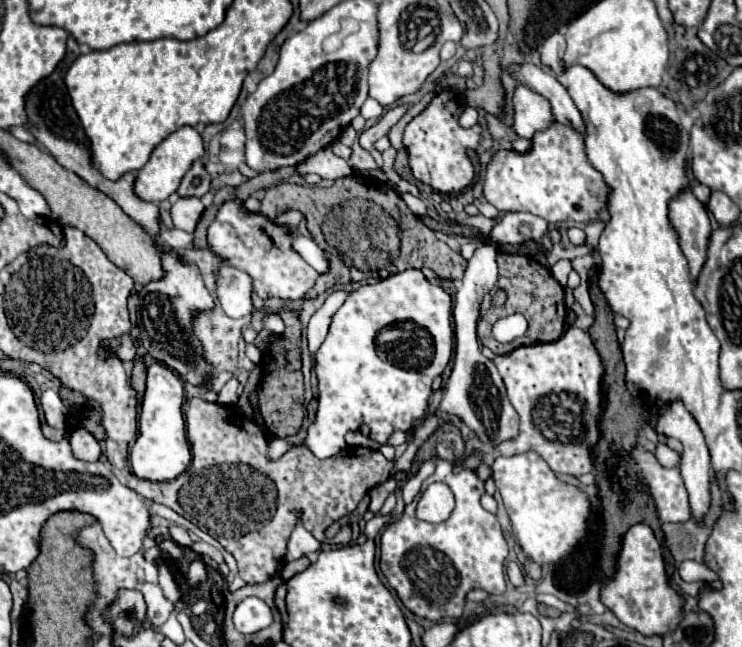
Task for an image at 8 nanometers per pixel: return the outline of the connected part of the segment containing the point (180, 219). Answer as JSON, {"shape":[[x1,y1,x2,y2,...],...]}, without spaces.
{"shape":[[179,197,171,207,171,219,177,229,183,229,187,233,195,231,197,219,203,213,203,203,199,197]]}

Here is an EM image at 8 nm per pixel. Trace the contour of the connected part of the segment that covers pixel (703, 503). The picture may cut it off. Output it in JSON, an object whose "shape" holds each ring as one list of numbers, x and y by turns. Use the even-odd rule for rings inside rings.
{"shape":[[671,403,669,409,659,417,657,421,657,433,663,433,667,437,675,437,683,443,683,453,681,453,681,461,679,461,679,469,681,469,681,477,685,483,685,489,689,493,689,507,691,507,691,515,695,521,703,521,705,515,711,509,711,491,709,491,709,449,705,445,703,433,699,429,699,425,695,423,695,419,691,417,691,413,687,413,687,409,683,407,683,403]]}

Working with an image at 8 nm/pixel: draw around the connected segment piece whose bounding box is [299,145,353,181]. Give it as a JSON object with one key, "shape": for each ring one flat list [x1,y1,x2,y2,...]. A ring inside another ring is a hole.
{"shape":[[331,145,319,150,303,163,299,163,299,175,305,175,305,173,317,173,322,179,332,181,353,175,347,161,335,156,335,153,331,151]]}

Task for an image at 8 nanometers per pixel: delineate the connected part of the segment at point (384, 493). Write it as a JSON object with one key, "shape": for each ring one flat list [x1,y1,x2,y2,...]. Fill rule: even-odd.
{"shape":[[390,477,387,481,377,485,371,489,372,493,369,493,371,498,369,504,369,510,373,511,374,514,377,514,381,507,383,506,385,499,389,496,390,493,393,493,397,487,397,481]]}

